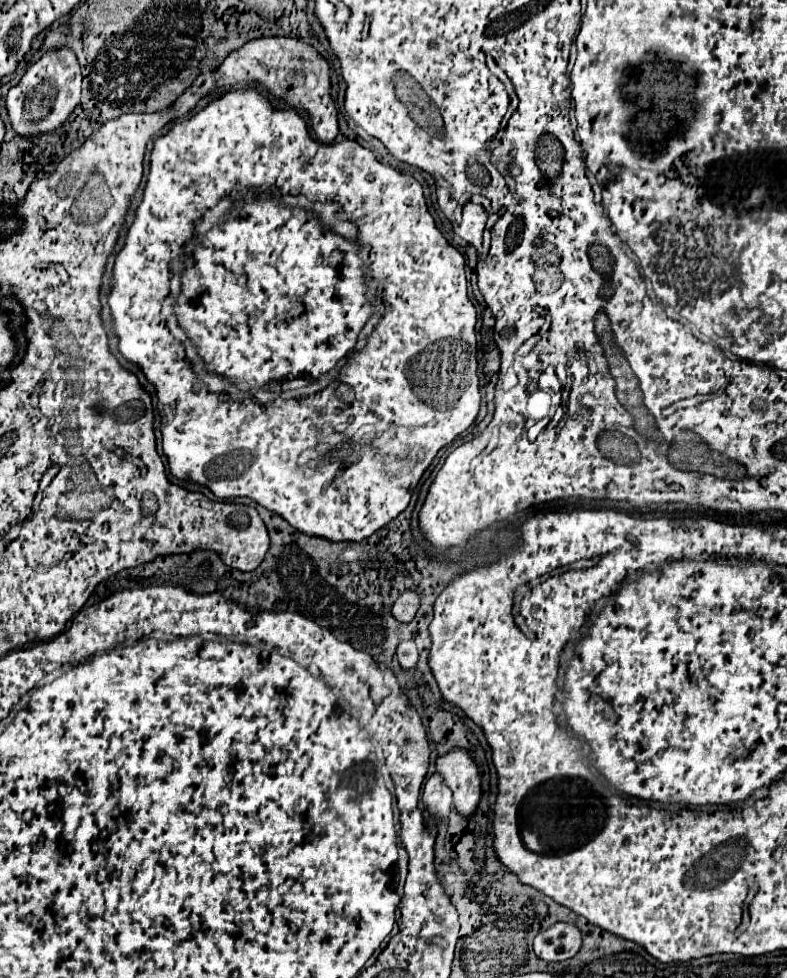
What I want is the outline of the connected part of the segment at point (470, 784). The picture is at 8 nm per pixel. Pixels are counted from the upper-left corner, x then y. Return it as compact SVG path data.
M453 748L451 754L437 760L437 772L453 790L457 812L465 818L471 818L475 812L475 804L481 798L481 778L469 752Z

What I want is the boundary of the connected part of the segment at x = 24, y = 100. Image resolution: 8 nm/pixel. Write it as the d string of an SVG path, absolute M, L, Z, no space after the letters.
M67 46L45 52L35 64L27 68L17 86L7 94L7 110L13 130L17 134L43 134L59 128L75 110L81 98L81 68L75 52Z

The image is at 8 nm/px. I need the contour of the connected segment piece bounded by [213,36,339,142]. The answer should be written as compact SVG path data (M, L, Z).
M267 36L249 40L239 50L231 52L221 66L213 72L217 86L259 82L267 88L273 88L275 96L281 96L287 104L297 104L305 108L311 116L313 130L321 142L333 142L339 132L337 126L337 108L331 98L331 76L327 60L309 44L299 38L281 38Z

